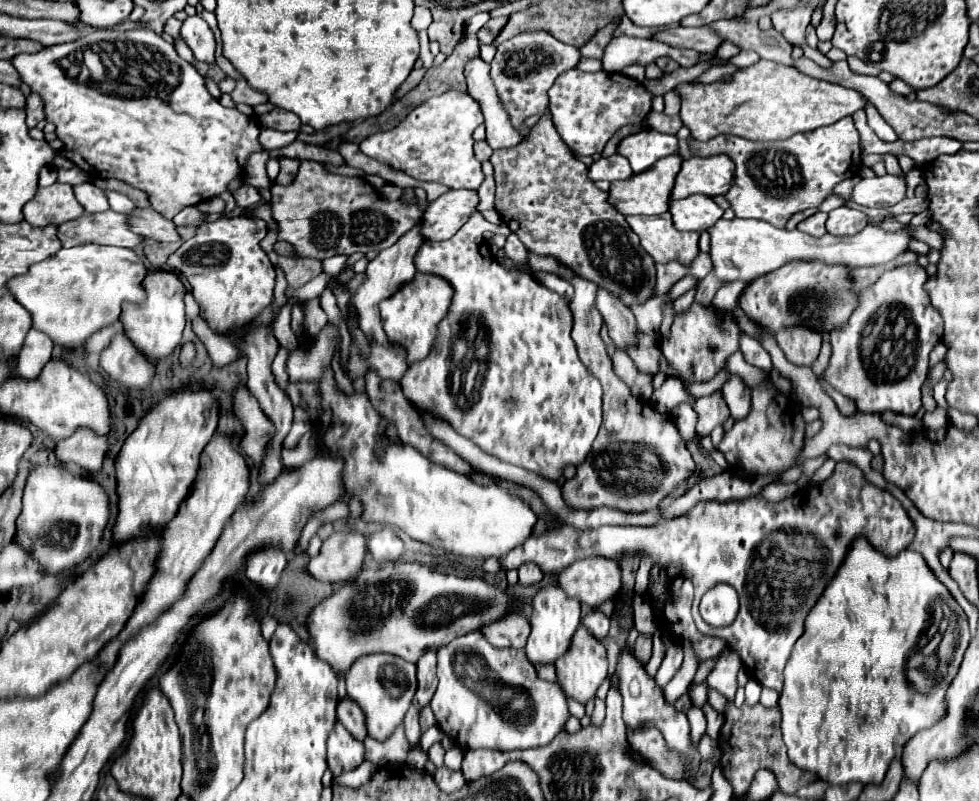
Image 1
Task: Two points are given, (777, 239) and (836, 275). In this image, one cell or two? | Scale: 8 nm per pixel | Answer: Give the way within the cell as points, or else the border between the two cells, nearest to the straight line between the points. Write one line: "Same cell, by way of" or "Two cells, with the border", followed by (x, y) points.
Two cells, with the border (761, 276), (770, 274), (773, 270), (777, 270), (777, 268), (781, 268), (781, 266), (792, 261), (819, 261), (826, 265), (846, 266), (851, 270)

